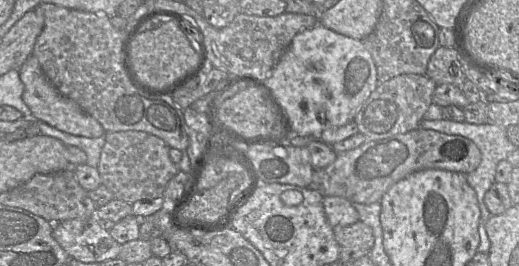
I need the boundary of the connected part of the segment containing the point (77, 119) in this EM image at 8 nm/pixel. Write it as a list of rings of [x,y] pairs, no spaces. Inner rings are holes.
[[[30,55],[19,68],[20,79],[24,84],[23,101],[33,113],[34,120],[40,120],[56,129],[77,136],[97,138],[106,131],[90,114],[75,101],[63,96],[43,73],[38,59]]]

